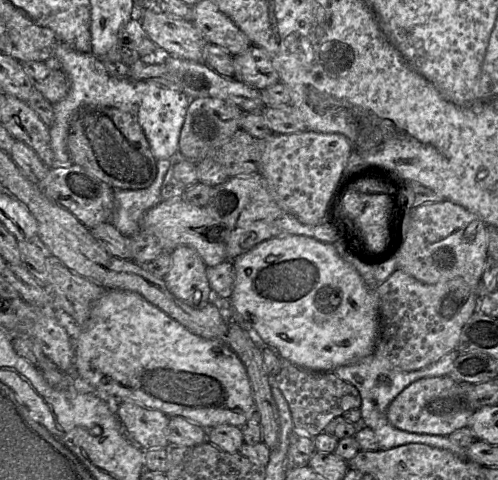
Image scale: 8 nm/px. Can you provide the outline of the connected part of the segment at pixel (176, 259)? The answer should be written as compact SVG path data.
M179 246L170 252L170 269L163 278L167 289L193 308L203 308L214 300L204 264L191 247Z

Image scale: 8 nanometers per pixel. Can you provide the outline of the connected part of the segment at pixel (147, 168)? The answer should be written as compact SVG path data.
M81 107L71 123L68 149L73 164L89 170L113 190L144 189L157 176L157 160L137 116L117 108Z

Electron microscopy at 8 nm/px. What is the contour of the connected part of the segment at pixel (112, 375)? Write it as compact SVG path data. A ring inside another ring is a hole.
M106 290L94 304L89 319L85 324L76 326L67 321L67 325L73 330L74 378L82 380L86 388L91 388L93 393L115 401L131 401L146 408L159 410L169 417L182 417L206 430L219 425L240 427L255 410L251 384L245 366L230 347L223 340L209 340L194 334L138 293L124 290Z

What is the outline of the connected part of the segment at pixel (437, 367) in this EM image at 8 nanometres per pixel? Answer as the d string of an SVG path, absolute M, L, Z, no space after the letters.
M458 350L444 355L437 362L420 370L402 372L391 369L383 358L377 358L373 354L368 355L356 363L337 367L333 372L343 381L352 384L361 397L361 425L370 428L376 435L379 450L389 450L398 446L411 443L426 444L432 447L450 451L458 458L467 458L466 449L452 443L447 436L416 434L394 428L387 420L386 410L389 404L411 383L421 378L449 375L452 365L458 356Z

